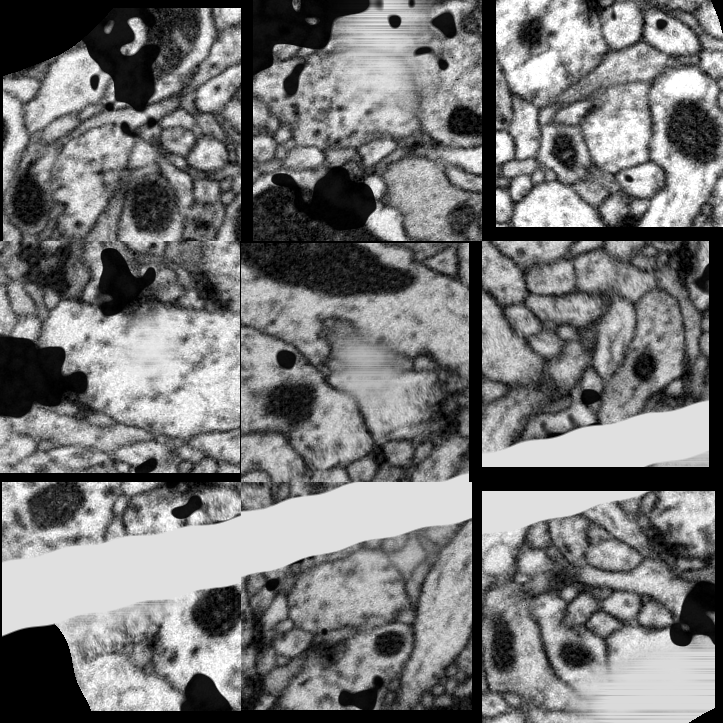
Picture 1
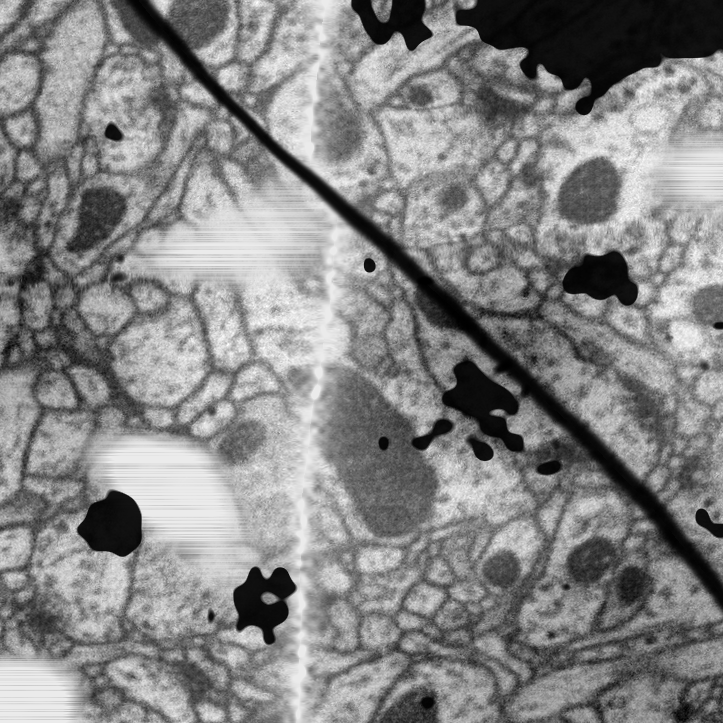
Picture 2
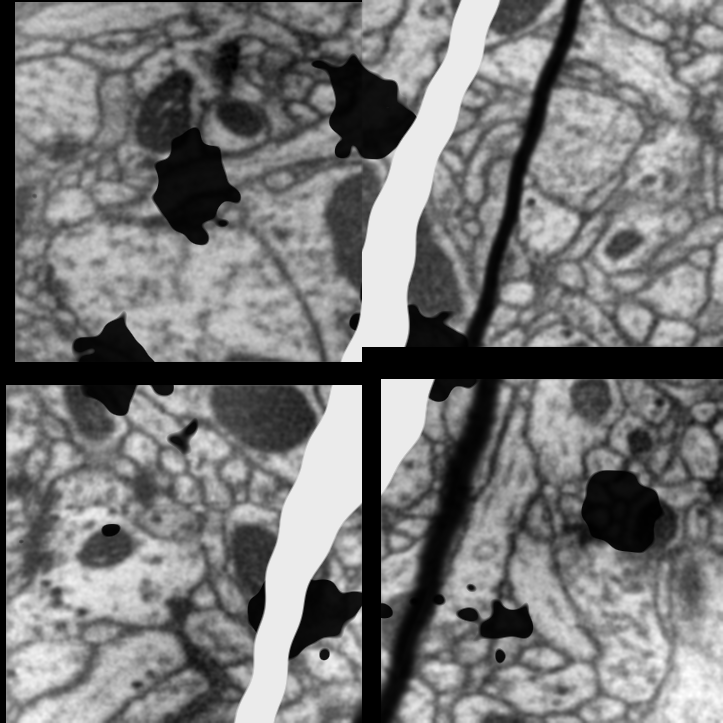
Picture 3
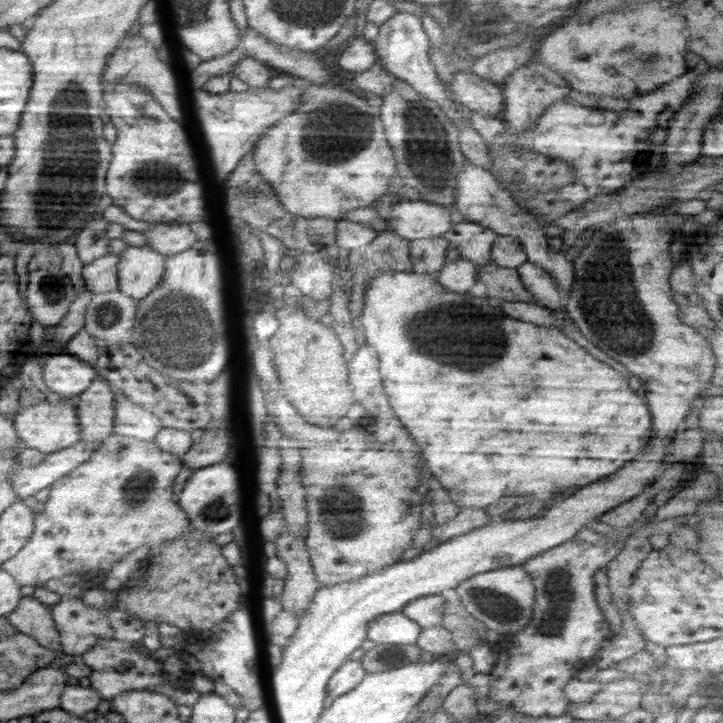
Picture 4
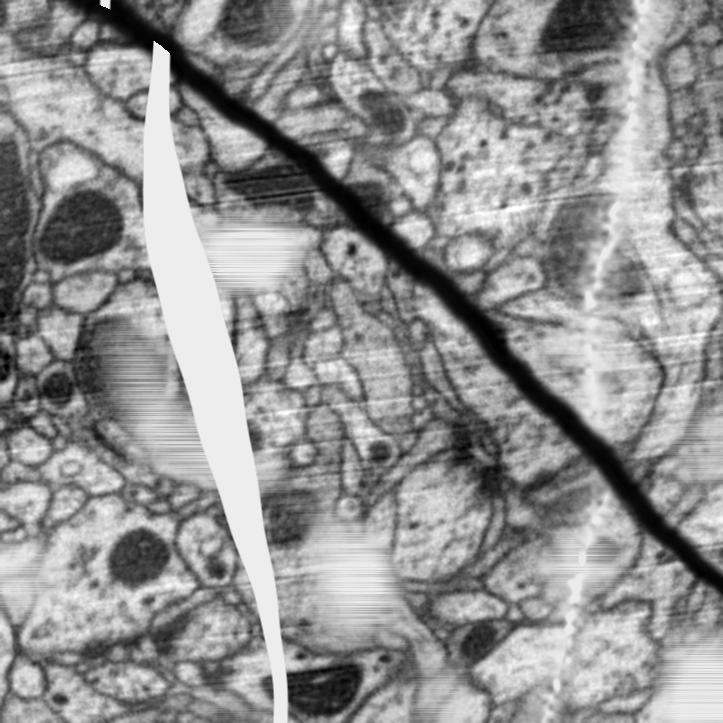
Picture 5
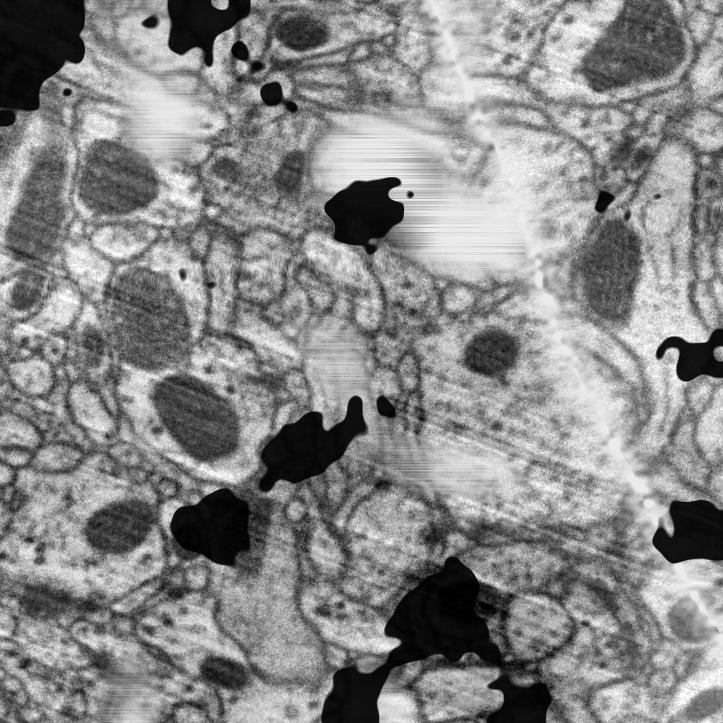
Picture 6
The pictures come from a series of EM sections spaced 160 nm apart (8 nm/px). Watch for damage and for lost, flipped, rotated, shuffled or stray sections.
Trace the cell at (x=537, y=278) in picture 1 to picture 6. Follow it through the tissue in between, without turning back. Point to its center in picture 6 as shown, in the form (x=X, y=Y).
(x=85, y=270)

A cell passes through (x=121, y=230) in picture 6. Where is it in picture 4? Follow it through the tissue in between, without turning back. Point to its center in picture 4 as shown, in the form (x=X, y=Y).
(x=167, y=238)

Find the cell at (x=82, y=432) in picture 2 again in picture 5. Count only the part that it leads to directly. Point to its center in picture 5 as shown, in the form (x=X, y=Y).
(x=26, y=503)

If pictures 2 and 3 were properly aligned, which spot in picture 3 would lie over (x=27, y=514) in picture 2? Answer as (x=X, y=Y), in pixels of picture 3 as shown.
(x=713, y=220)

